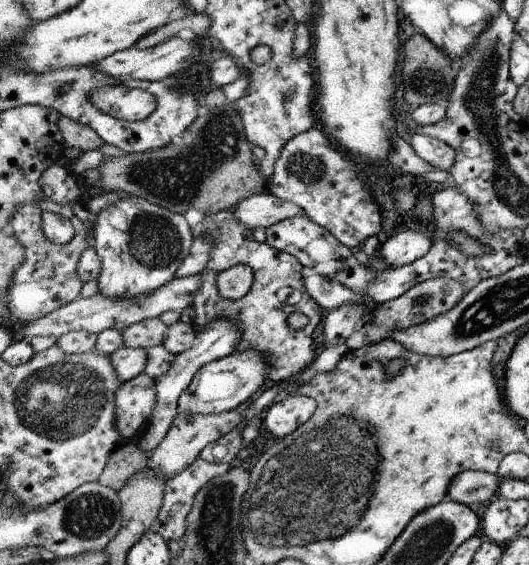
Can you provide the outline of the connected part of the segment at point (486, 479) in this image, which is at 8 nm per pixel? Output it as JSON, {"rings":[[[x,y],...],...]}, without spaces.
{"rings":[[[468,469],[458,476],[458,480],[454,480],[454,484],[450,484],[447,498],[470,506],[486,504],[496,497],[499,482],[497,474]]]}

